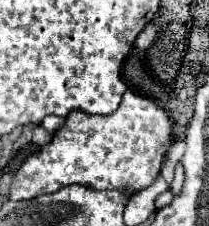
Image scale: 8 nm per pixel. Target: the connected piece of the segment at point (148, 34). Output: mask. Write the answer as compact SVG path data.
M149 22L149 26L145 26L145 28L139 32L139 36L137 36L137 40L135 40L135 46L141 48L141 50L151 48L151 44L153 44L153 40L155 40L155 34L157 34L157 26L155 26L153 22Z

